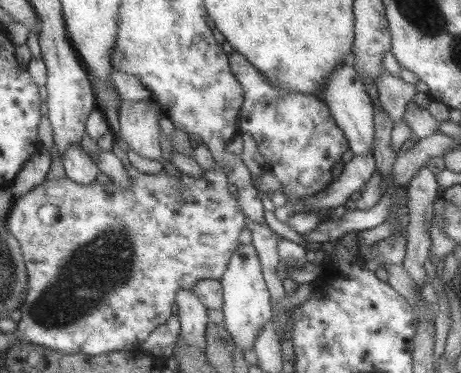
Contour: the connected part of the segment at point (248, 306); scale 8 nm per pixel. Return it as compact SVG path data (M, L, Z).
M250 244L240 246L229 260L226 272L219 280L223 286L223 332L229 335L240 351L252 349L260 330L273 318L270 293L263 277L257 250Z

